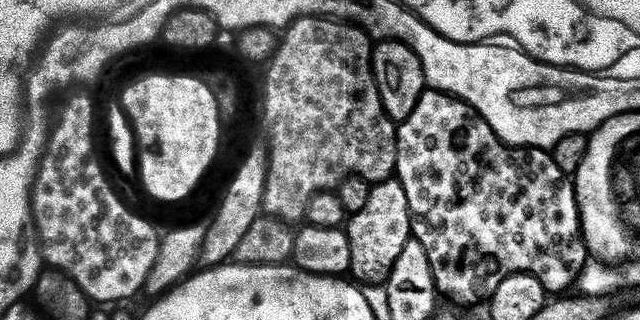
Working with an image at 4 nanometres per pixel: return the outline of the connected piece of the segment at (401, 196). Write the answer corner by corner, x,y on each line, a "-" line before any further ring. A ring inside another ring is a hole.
395,178
376,185
367,207
359,210
359,214
352,216
347,224
352,279
365,286
384,285
395,262
399,262
399,254
403,254
403,246
407,246
414,232
415,221
409,211
407,190
403,190

